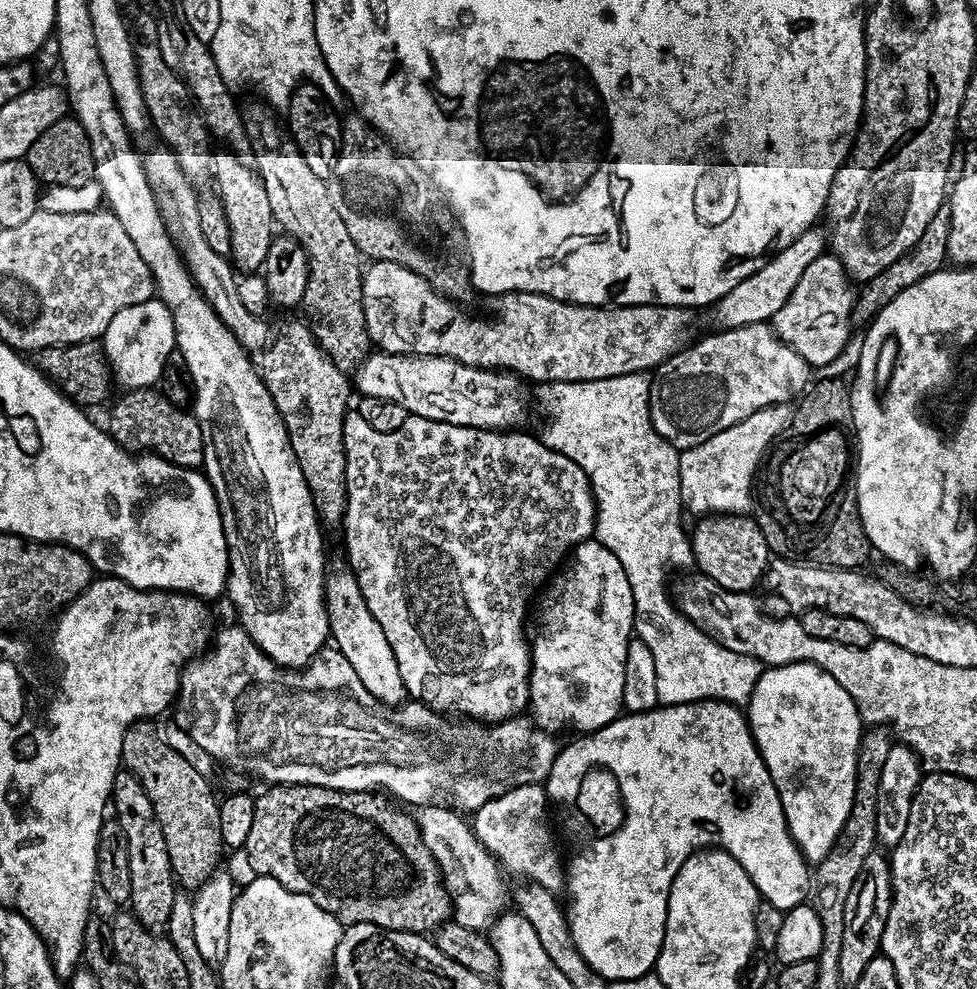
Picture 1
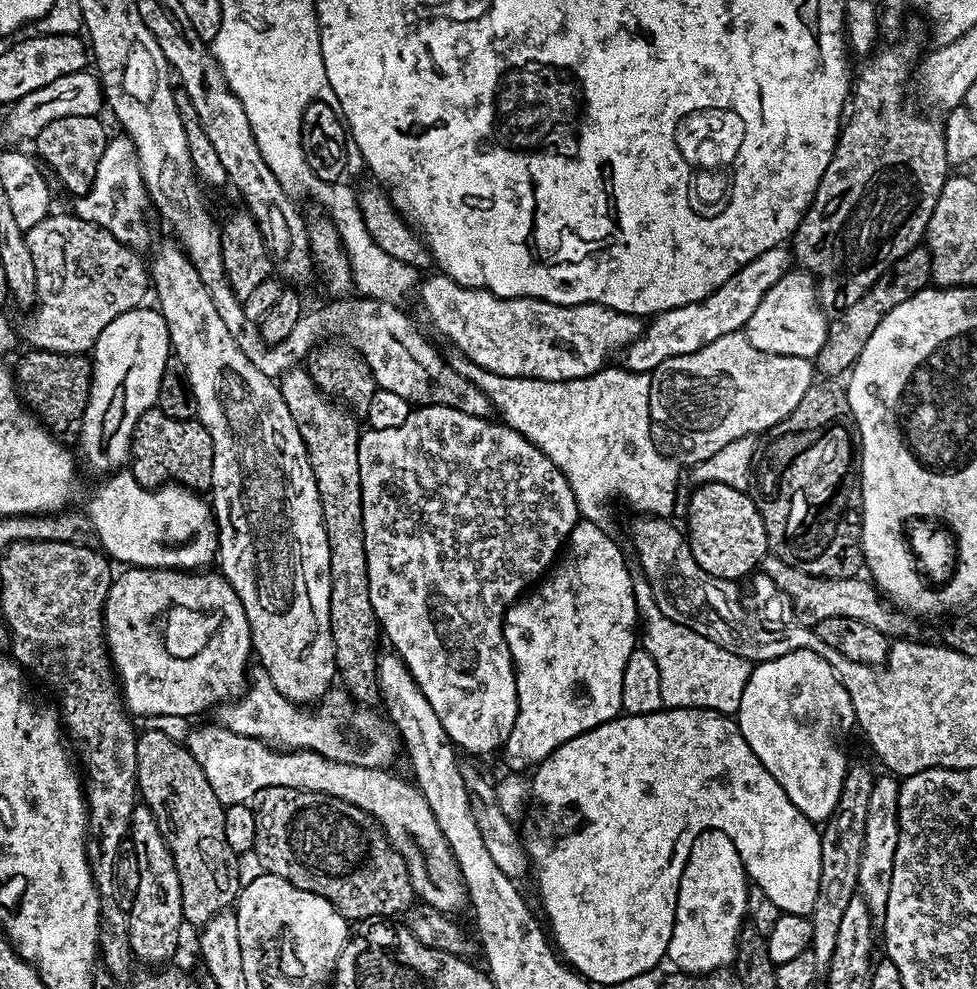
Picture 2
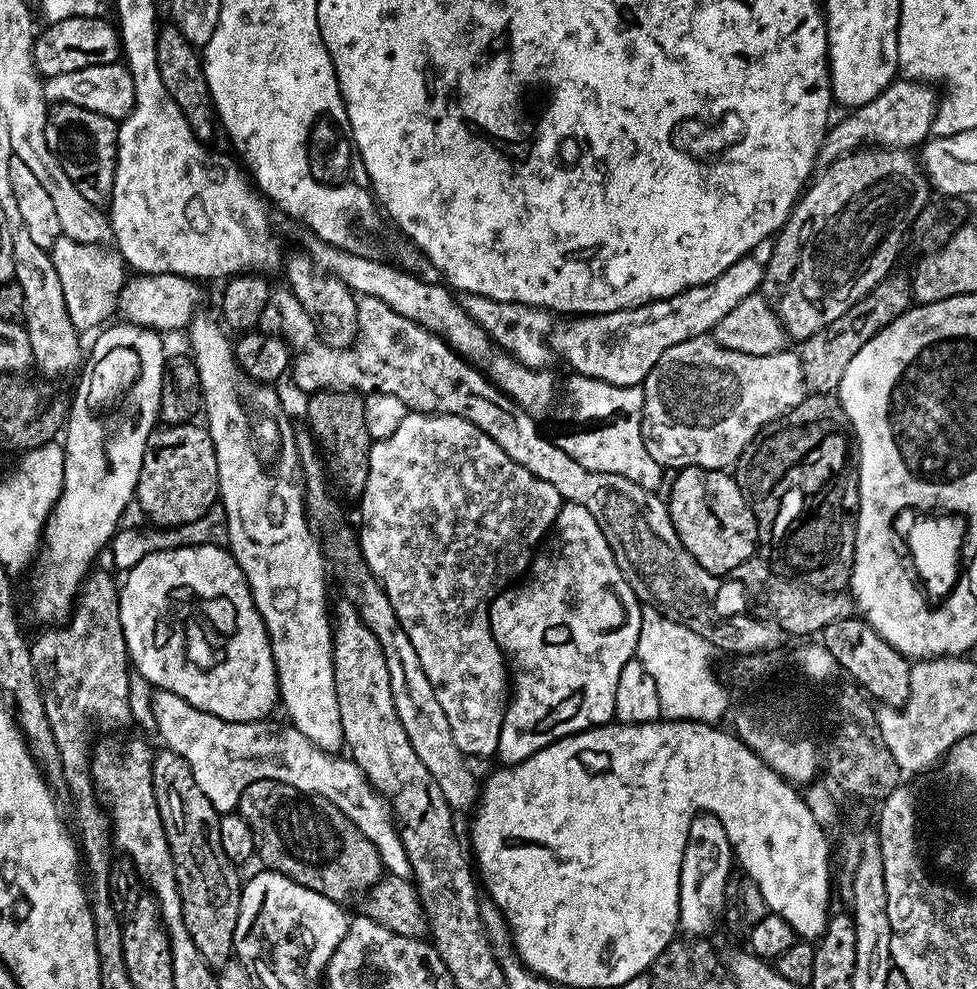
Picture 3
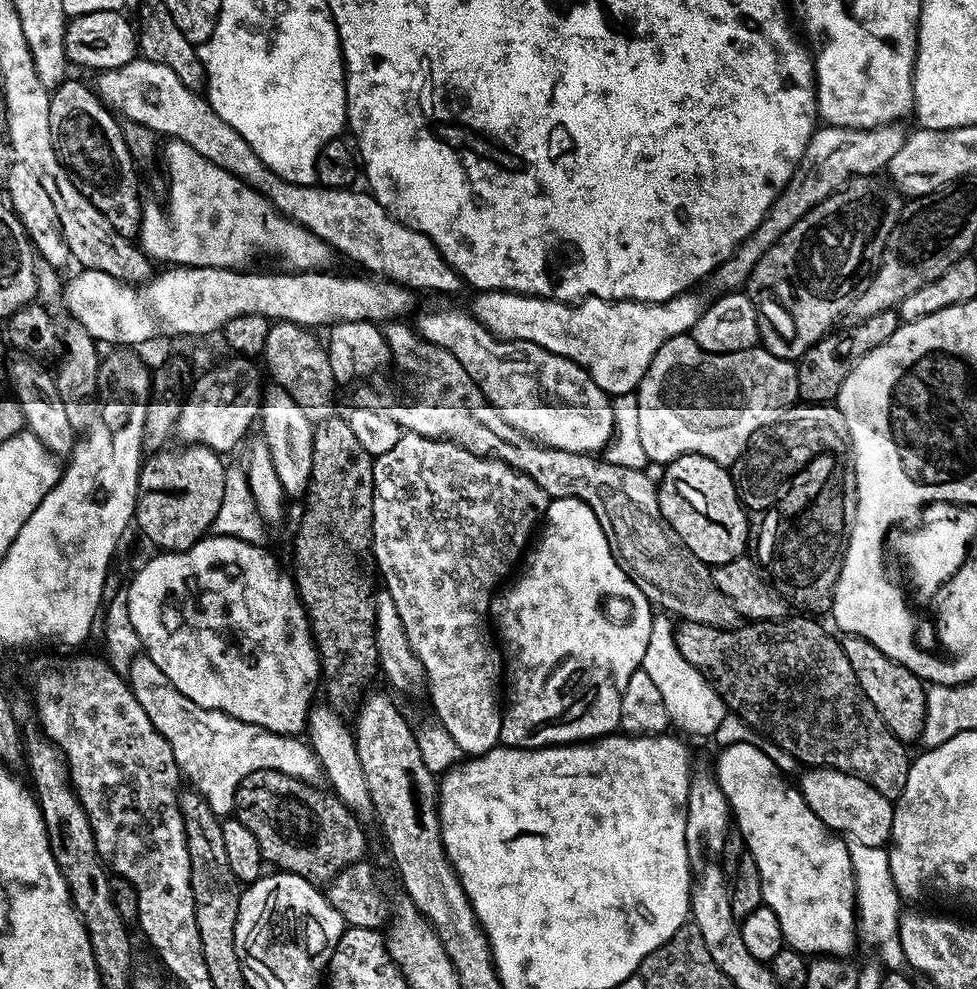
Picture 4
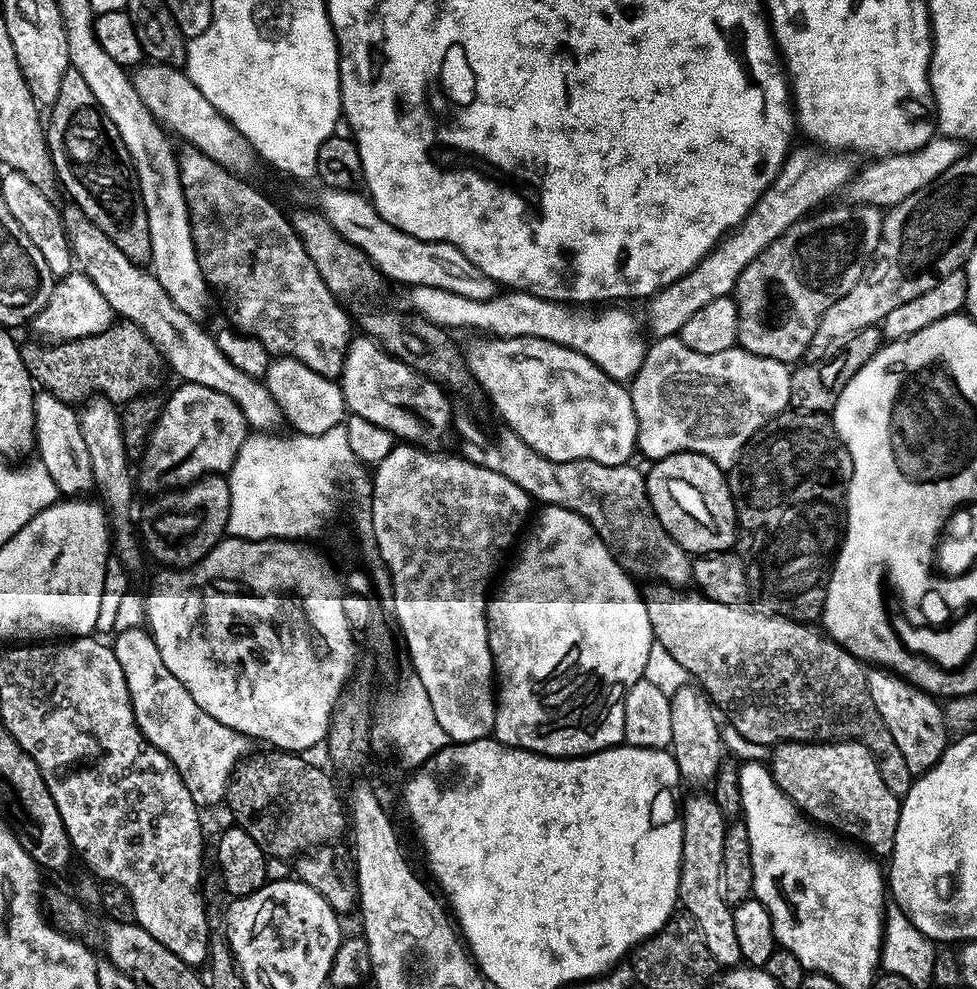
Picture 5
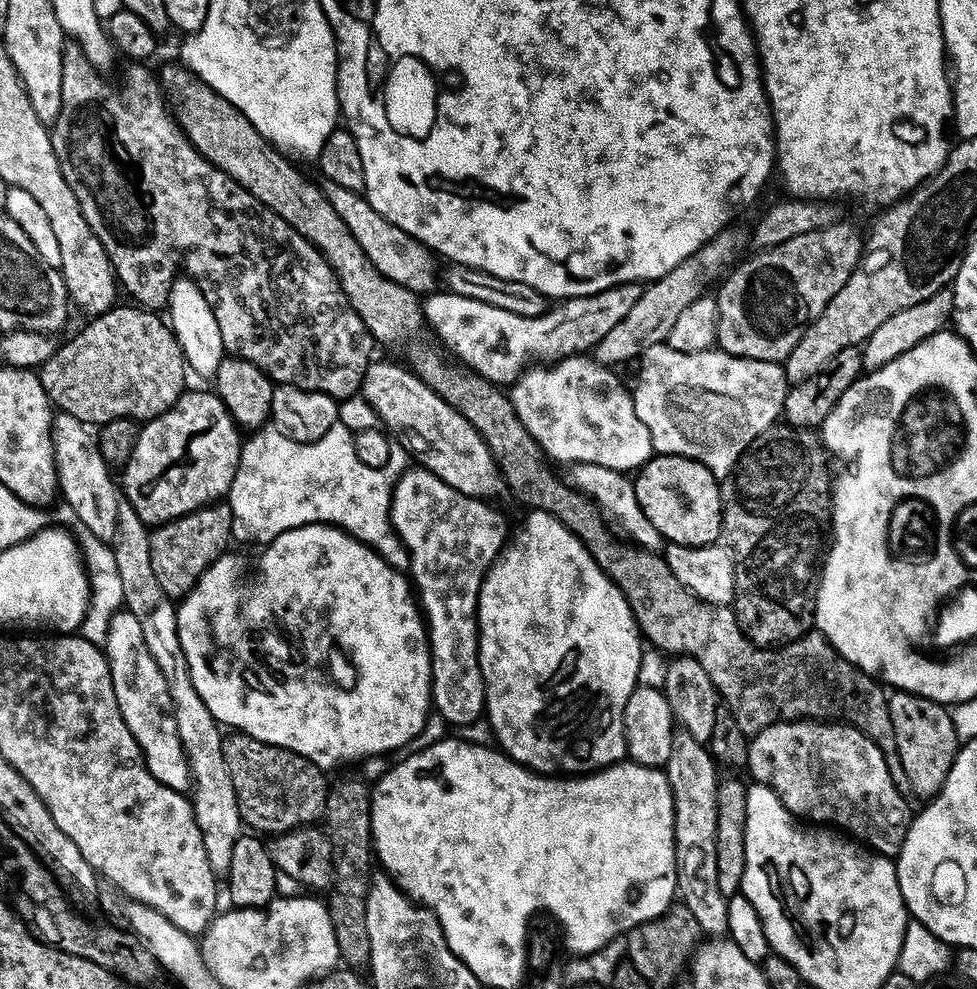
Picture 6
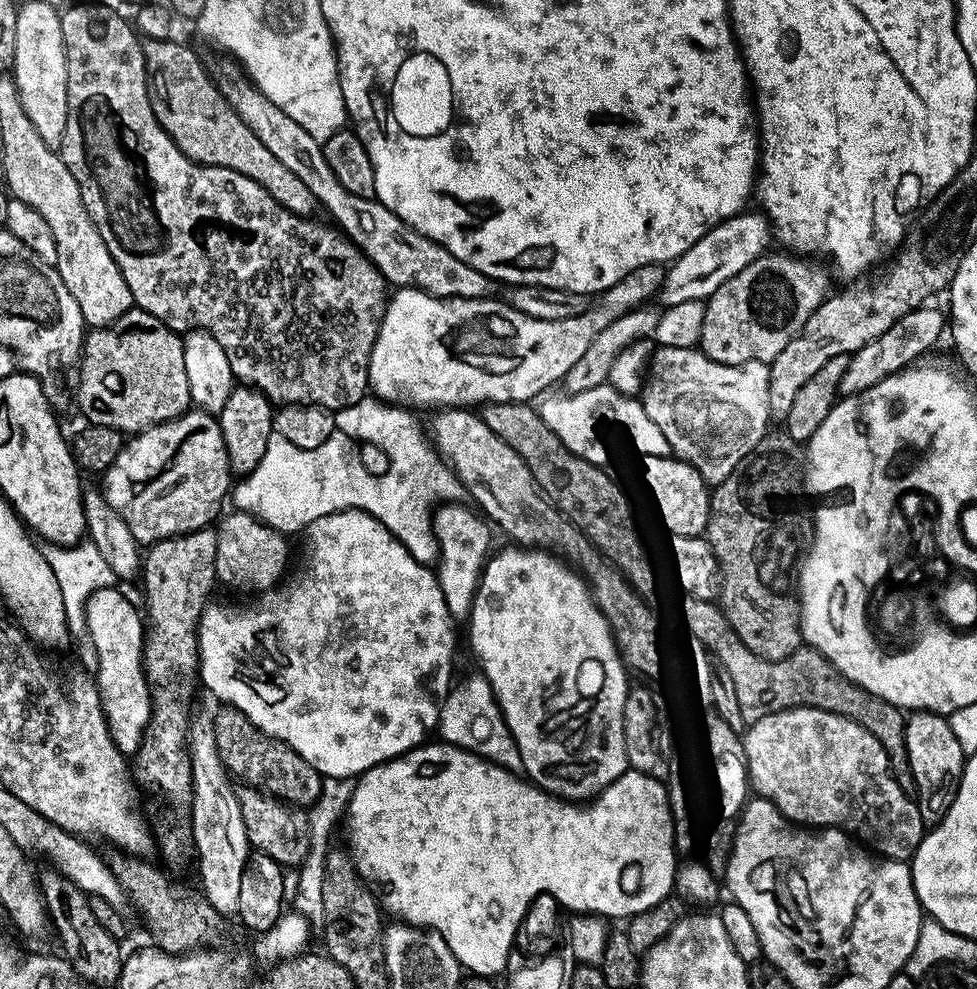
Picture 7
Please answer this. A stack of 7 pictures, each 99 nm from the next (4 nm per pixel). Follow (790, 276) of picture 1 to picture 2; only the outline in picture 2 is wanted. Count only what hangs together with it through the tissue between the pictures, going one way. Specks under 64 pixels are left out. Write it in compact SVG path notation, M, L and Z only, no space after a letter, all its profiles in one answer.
M787 247L771 248L766 254L758 254L750 262L746 262L729 280L714 294L710 294L697 304L687 304L671 308L665 312L658 312L645 323L644 331L634 343L626 349L626 367L632 372L646 372L651 374L666 358L694 354L702 345L714 342L731 332L739 332L747 324L750 314L758 307L758 302L766 298L766 292L778 278L782 278L789 271L790 252Z

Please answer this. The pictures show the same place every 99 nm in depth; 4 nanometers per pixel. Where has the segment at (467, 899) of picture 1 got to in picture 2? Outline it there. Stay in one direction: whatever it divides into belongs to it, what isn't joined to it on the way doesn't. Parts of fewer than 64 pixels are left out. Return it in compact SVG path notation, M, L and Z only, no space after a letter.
M219 722L208 724L205 728L193 727L189 731L186 747L188 753L198 762L198 766L202 766L202 774L206 774L206 782L210 782L210 790L214 790L214 794L218 794L218 798L226 806L251 801L259 792L270 786L286 786L287 788L301 788L307 792L321 792L358 806L358 810L376 819L376 823L380 825L380 831L386 834L386 838L394 846L396 853L406 862L413 893L423 903L434 906L439 912L449 914L456 914L460 907L465 907L468 890L464 885L462 870L452 853L450 842L446 842L434 818L434 810L430 810L426 798L420 793L415 783L408 781L407 784L402 777L388 772L392 770L387 767L367 768L357 764L343 764L307 750L277 750L269 743L256 740L253 736L238 734Z

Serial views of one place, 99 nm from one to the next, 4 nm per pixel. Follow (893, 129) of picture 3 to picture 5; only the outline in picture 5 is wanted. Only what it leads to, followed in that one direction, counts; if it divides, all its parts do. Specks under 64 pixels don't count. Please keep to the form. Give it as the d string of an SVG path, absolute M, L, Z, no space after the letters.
M796 146L789 151L780 167L780 173L761 194L744 221L704 256L702 262L694 266L694 270L690 270L647 301L648 328L653 332L653 337L677 335L680 328L686 326L687 320L693 314L698 314L698 310L702 310L702 306L714 302L714 298L732 296L742 270L746 270L746 266L750 266L750 262L754 262L754 258L758 258L762 250L766 250L778 237L786 234L790 226L815 213L823 205L820 204L823 200L830 199L835 192L837 195L852 179L854 167L852 168L848 161L851 159L847 155L821 150L816 146L807 147Z

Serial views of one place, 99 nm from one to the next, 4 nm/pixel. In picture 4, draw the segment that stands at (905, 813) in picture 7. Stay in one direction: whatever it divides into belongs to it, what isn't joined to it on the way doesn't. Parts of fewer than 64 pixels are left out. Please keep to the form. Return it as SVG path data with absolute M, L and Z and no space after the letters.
M808 768L800 776L798 790L825 828L851 843L882 848L891 841L893 801L878 794L870 782L837 768Z

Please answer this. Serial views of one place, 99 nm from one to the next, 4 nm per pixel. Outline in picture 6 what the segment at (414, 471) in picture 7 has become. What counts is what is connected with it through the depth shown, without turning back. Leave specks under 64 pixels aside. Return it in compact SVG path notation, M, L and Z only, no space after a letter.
M362 394L351 396L337 405L337 424L330 426L322 438L309 444L292 440L275 426L265 426L253 431L252 436L243 441L240 450L240 465L234 474L234 482L230 486L226 503L232 511L232 540L260 540L267 542L278 538L286 530L294 530L307 524L333 524L342 528L373 548L391 568L409 569L408 549L392 530L390 501L392 489L400 479L410 462L407 449L394 442L390 450L390 458L384 468L366 466L366 462L358 459L354 450L354 432L370 429L377 425L378 417Z

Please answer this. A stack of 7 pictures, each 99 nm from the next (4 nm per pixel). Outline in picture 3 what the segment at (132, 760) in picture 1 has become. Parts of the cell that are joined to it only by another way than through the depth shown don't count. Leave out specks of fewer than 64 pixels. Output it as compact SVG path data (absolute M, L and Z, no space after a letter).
M161 750L153 755L152 781L154 798L158 802L162 826L174 858L186 930L190 930L190 938L194 938L198 954L202 954L214 970L219 970L234 956L234 930L238 926L242 887L237 865L232 864L230 858L226 858L226 850L222 850L218 834L221 813L210 806L210 798L202 794L198 782L194 782L190 766L177 752Z

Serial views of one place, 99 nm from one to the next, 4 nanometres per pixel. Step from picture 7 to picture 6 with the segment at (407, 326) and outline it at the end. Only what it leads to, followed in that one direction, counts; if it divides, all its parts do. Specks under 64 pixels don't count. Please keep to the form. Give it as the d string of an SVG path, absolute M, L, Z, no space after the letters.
M643 283L619 284L598 294L559 301L542 316L510 314L510 310L474 298L455 296L447 290L429 295L422 307L427 327L436 331L435 339L445 349L452 348L451 355L459 363L482 374L493 384L511 386L533 362L555 362L565 356L587 353L587 348L588 351L595 349L596 343L606 338L606 334L630 314L644 290Z

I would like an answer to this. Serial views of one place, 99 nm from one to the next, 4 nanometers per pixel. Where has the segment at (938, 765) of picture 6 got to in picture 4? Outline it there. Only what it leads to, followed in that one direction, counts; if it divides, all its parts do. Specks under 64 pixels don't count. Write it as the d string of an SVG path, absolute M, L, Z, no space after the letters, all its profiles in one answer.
M845 635L842 640L846 650L846 658L850 658L850 666L854 666L854 674L858 678L858 686L866 694L866 698L878 710L882 722L894 735L905 742L919 741L924 734L926 718L926 684L915 676L906 666L894 662L884 656L878 646L866 642L861 636Z

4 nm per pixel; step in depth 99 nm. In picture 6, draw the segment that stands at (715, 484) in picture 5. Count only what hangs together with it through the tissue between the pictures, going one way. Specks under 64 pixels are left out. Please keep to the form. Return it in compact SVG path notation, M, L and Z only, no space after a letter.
M656 454L635 473L634 483L642 514L650 518L654 530L658 530L660 537L669 545L707 548L715 545L716 539L721 539L721 481L706 466L685 456Z

